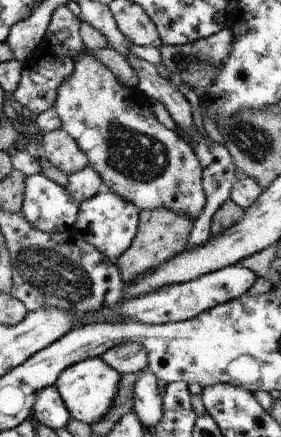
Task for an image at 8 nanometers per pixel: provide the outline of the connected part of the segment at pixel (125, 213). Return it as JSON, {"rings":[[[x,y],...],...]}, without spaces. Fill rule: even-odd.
{"rings":[[[101,189],[97,195],[81,202],[80,205],[75,229],[88,244],[94,245],[95,249],[105,254],[113,263],[117,263],[134,241],[138,229],[139,209],[109,189]]]}

